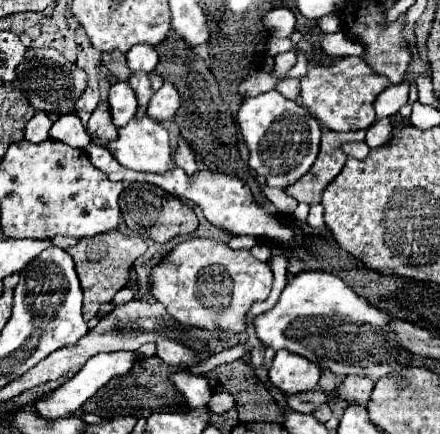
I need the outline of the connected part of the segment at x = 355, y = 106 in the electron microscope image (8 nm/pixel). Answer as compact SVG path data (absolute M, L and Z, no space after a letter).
M306 37L298 41L298 49L306 55L306 61L308 61L308 73L300 77L302 105L322 125L326 125L332 131L368 129L376 121L374 107L372 107L374 99L390 85L388 77L374 73L372 67L360 57L338 57L338 59L332 59L330 63L320 63L318 49L314 49Z

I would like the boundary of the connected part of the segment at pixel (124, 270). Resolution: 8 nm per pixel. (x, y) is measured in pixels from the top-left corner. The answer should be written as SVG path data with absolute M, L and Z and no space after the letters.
M114 229L112 233L80 239L76 247L68 249L68 253L76 263L76 273L84 291L84 321L90 321L98 313L100 305L110 303L114 293L118 293L128 283L132 263L146 253L146 241L142 237L128 237Z

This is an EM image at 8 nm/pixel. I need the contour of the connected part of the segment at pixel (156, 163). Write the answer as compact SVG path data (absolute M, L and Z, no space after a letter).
M148 117L132 119L126 127L118 129L118 139L108 149L120 165L134 171L164 173L172 167L168 131Z

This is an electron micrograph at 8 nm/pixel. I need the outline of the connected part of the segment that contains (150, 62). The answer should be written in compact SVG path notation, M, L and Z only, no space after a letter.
M134 45L126 53L126 65L128 65L130 73L138 73L138 71L152 73L158 65L158 53L150 45Z

